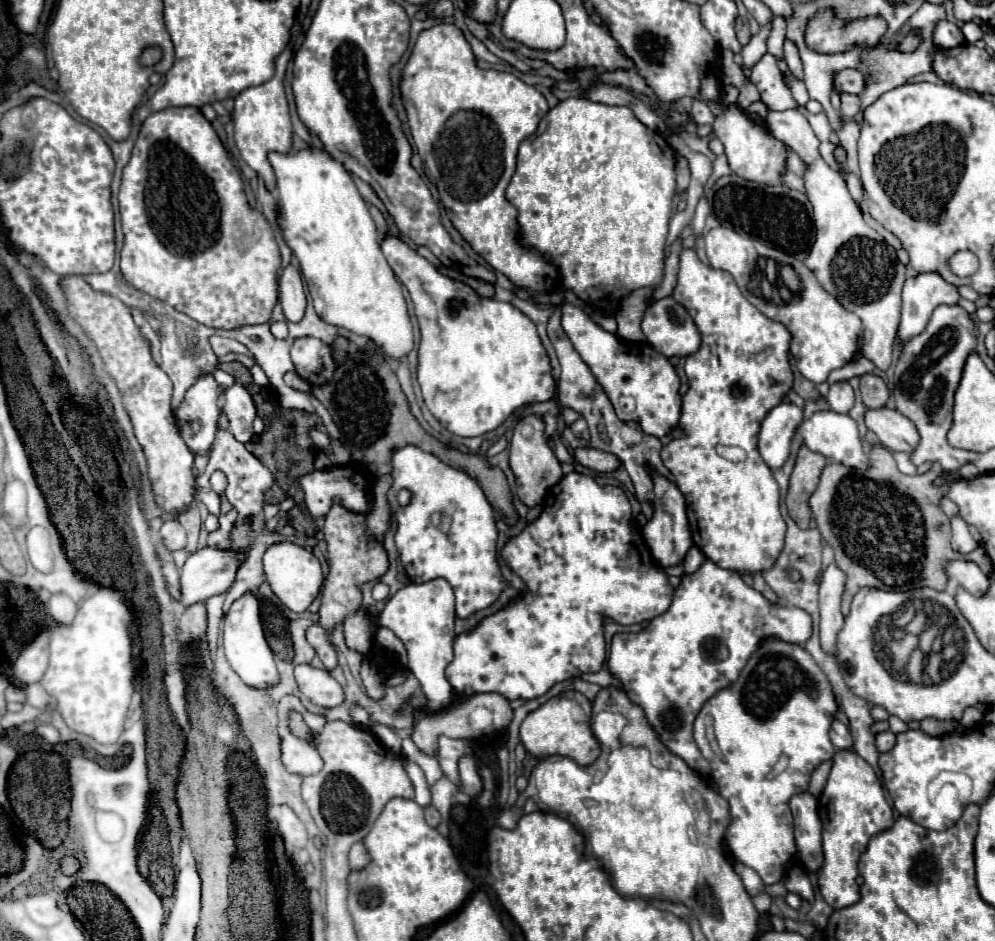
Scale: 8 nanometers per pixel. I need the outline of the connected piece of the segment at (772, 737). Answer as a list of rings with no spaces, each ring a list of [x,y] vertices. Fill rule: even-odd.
[[[766,639],[758,651],[750,657],[746,667],[742,669],[740,677],[726,689],[720,689],[714,697],[710,697],[700,715],[694,721],[694,741],[700,753],[710,759],[714,787],[718,793],[730,803],[732,823],[726,829],[726,843],[740,863],[752,867],[766,885],[782,881],[788,865],[796,855],[794,845],[794,829],[792,829],[792,813],[788,801],[798,791],[806,791],[814,769],[830,761],[836,753],[828,731],[838,713],[838,703],[830,681],[826,679],[824,671],[810,659],[810,653],[800,645],[790,645],[776,639]],[[708,717],[712,721],[714,743],[708,743]],[[780,755],[788,757],[788,767],[776,779],[766,779],[772,765],[780,759]]]

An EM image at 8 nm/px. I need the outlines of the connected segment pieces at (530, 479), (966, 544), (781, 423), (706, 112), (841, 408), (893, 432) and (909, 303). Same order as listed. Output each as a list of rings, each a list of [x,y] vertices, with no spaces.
[[[524,415],[514,427],[514,435],[510,441],[510,467],[516,475],[518,497],[528,507],[542,503],[546,491],[562,479],[560,461],[548,445],[548,439],[544,435],[544,419],[540,415]]]
[[[952,517],[950,525],[952,525],[952,549],[956,553],[966,555],[978,547],[978,543],[974,541],[974,537],[962,517]]]
[[[788,401],[774,407],[762,421],[758,435],[758,451],[772,471],[780,469],[786,463],[790,455],[792,437],[800,423],[802,409]]]
[[[694,101],[694,105],[692,105],[692,121],[694,121],[696,125],[712,125],[712,123],[714,123],[714,115],[712,115],[712,111],[708,109],[706,103]]]
[[[840,381],[830,385],[830,391],[826,395],[826,401],[832,411],[836,413],[848,413],[854,405],[854,391],[848,381]]]
[[[882,407],[866,411],[866,427],[876,433],[880,443],[890,451],[912,453],[920,443],[918,429],[902,413]]]
[[[920,273],[906,279],[902,289],[902,319],[898,337],[902,341],[920,335],[938,305],[956,305],[960,299],[954,285],[946,283],[938,273]]]

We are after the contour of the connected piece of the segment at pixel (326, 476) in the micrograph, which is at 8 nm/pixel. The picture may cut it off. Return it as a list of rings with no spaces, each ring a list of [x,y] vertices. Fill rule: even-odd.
[[[356,469],[314,471],[300,477],[304,489],[304,503],[312,517],[322,517],[334,503],[344,503],[354,513],[366,513],[370,497],[370,483]],[[362,481],[362,483],[360,483]]]

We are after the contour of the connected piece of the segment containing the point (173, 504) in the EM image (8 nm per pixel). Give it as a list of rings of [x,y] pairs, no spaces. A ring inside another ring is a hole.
[[[78,275],[66,277],[62,287],[68,297],[70,315],[84,327],[84,331],[96,343],[104,359],[106,371],[114,377],[118,389],[122,391],[124,407],[132,419],[134,433],[140,445],[144,447],[144,455],[148,459],[148,477],[152,481],[158,505],[166,511],[184,511],[196,493],[192,471],[194,455],[184,445],[180,431],[174,419],[170,417],[172,383],[168,375],[154,363],[140,329],[132,321],[130,309],[120,299],[92,291]]]

